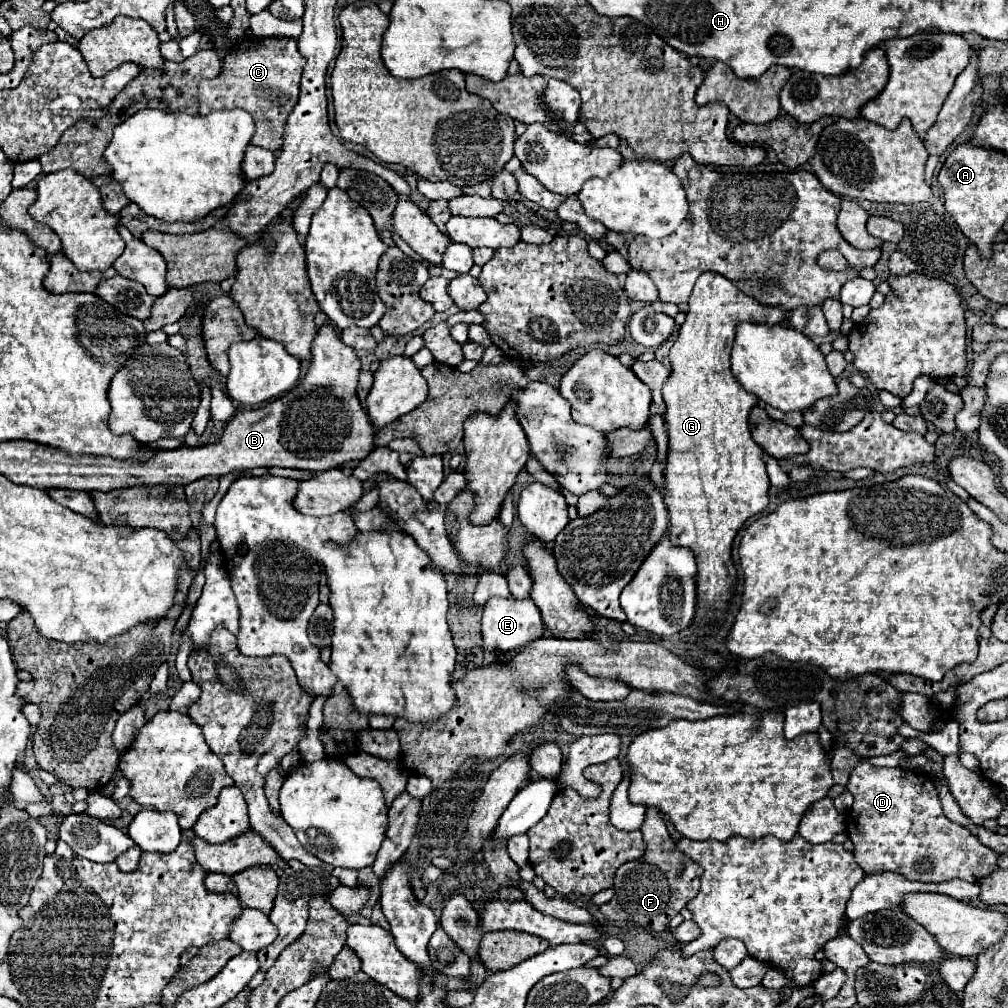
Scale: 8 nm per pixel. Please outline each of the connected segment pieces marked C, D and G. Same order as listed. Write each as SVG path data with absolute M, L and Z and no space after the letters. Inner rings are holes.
M266 37L249 38L241 42L235 51L225 55L219 77L204 79L199 83L199 115L207 115L215 109L243 109L253 115L257 125L251 145L281 151L285 121L299 99L299 79L305 59L297 49L297 39ZM267 93L285 97L285 103L265 97Z
M869 759L861 761L861 765L851 773L851 781L847 785L847 791L855 797L853 809L847 815L847 835L855 845L855 861L865 873L881 873L881 871L899 871L901 875L915 879L915 881L931 881L941 883L947 879L965 879L977 883L979 879L987 877L991 871L997 869L997 853L987 849L979 843L977 837L973 837L965 827L951 823L941 809L939 795L935 791L935 785L929 777L923 779L909 779L911 771L905 771L901 767L897 769L879 769L871 767ZM929 859L931 869L919 871L919 863Z
M703 273L697 283L695 283L695 289L689 297L689 311L687 311L687 317L685 317L685 323L681 325L679 329L679 335L669 351L669 359L671 359L671 375L669 379L665 381L663 385L663 399L665 399L665 405L667 405L667 411L665 411L665 425L667 425L667 437L669 437L669 451L667 451L667 461L665 461L665 469L663 469L663 475L665 475L665 489L663 489L663 495L665 495L665 507L669 511L669 539L673 541L673 545L677 547L687 547L693 551L695 555L695 561L697 561L697 611L695 611L695 617L693 617L693 623L691 627L697 629L699 635L709 635L713 629L721 627L721 619L725 619L725 615L729 613L731 609L731 599L733 599L733 591L735 591L735 583L737 583L737 569L731 561L731 545L733 545L733 539L737 535L737 531L743 527L743 523L761 513L767 505L769 505L769 477L767 477L767 471L765 471L765 463L761 457L765 457L763 449L753 441L751 437L751 431L749 431L749 411L753 405L759 403L759 399L753 395L753 393L747 393L739 381L735 381L731 369L729 369L729 353L731 353L731 345L733 345L733 337L735 337L735 325L741 323L741 321L749 321L749 323L769 323L769 325L777 325L785 319L785 313L779 309L779 307L765 307L761 303L757 303L753 297L749 295L743 295L735 281L719 275L719 273Z

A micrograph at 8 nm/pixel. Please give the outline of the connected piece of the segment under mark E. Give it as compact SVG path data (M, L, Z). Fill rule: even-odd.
M491 597L491 601L483 607L483 643L491 653L521 649L523 645L543 637L545 625L541 621L541 613L531 599L515 599L515 597Z

